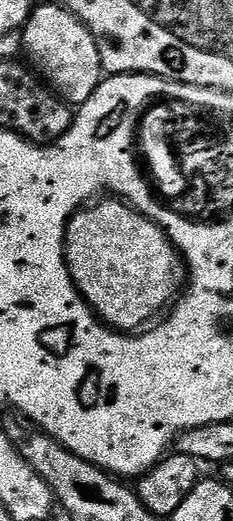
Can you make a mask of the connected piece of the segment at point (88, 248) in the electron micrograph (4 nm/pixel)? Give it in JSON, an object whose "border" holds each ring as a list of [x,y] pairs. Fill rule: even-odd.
{"border":[[[100,198],[75,212],[64,233],[64,261],[84,303],[107,327],[121,334],[135,333],[147,325],[144,323],[151,316],[159,317],[186,284],[184,262],[167,234],[151,218],[120,198]]]}

